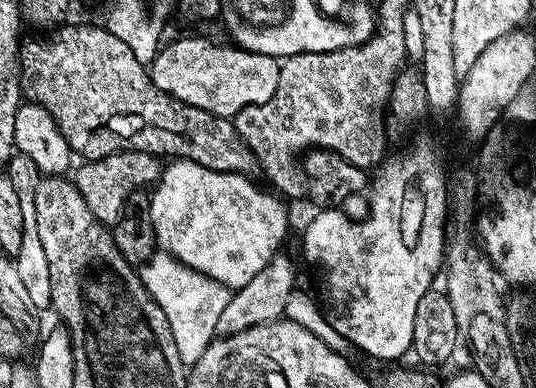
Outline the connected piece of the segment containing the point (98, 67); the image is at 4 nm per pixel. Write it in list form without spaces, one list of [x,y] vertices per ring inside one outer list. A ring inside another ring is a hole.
[[[86,24],[66,27],[51,31],[50,40],[30,40],[27,44],[25,41],[20,48],[20,67],[29,99],[43,104],[48,111],[58,108],[58,116],[62,116],[62,124],[66,124],[66,132],[70,132],[68,146],[75,157],[99,160],[117,152],[147,152],[159,158],[191,160],[220,173],[240,173],[249,177],[261,173],[258,159],[240,138],[229,117],[214,115],[191,104],[179,104],[173,96],[159,92],[150,83],[147,65],[136,62],[136,54],[132,54],[109,28],[89,28]]]

